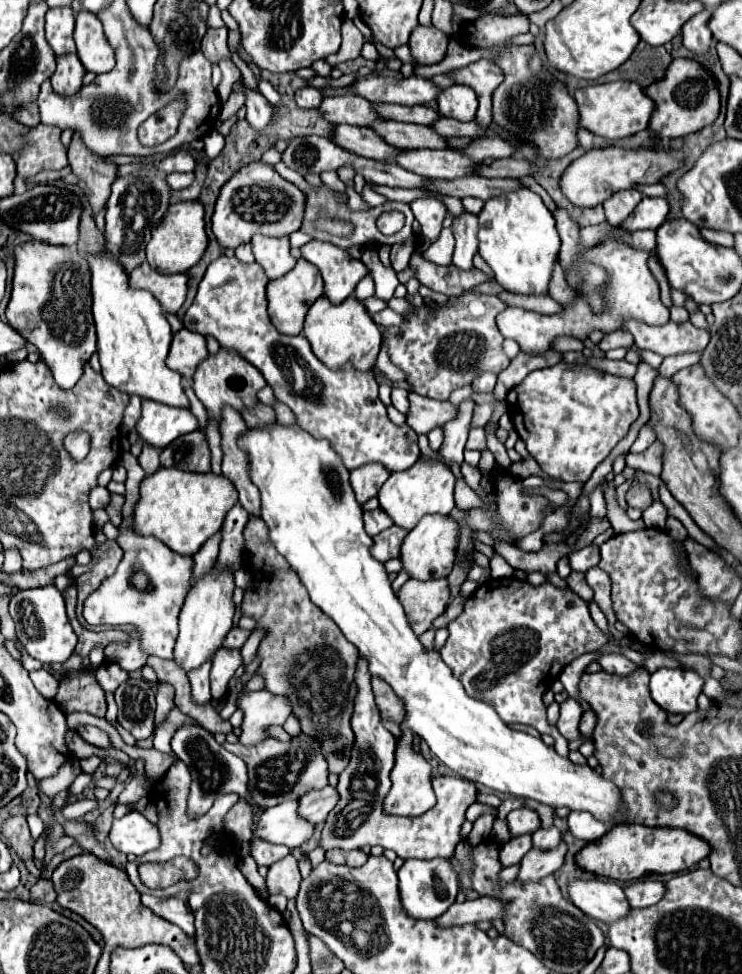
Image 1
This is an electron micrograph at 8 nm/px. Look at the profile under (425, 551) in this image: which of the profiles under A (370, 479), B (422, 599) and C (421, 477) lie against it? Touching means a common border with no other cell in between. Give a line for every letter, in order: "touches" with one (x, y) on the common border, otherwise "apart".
A: apart
B: touches (427, 580)
C: touches (425, 517)

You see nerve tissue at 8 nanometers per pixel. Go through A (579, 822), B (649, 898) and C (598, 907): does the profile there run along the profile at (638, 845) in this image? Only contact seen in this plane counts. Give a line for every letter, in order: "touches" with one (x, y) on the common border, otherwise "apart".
A: touches (600, 837)
B: touches (641, 878)
C: touches (609, 879)

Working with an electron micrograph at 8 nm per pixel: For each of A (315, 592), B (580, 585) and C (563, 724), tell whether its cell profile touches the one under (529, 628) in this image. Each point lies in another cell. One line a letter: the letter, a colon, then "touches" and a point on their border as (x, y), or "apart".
A: touches (468, 694)
B: touches (578, 595)
C: touches (561, 734)

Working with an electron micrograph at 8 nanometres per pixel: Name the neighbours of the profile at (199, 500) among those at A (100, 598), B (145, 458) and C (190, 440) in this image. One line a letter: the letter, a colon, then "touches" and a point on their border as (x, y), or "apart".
A: touches (160, 540)
B: touches (153, 472)
C: touches (185, 470)

